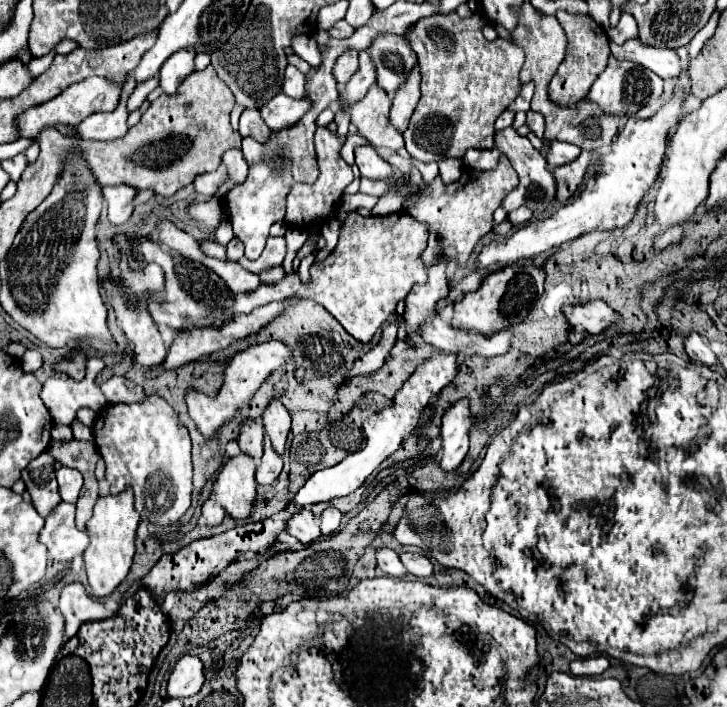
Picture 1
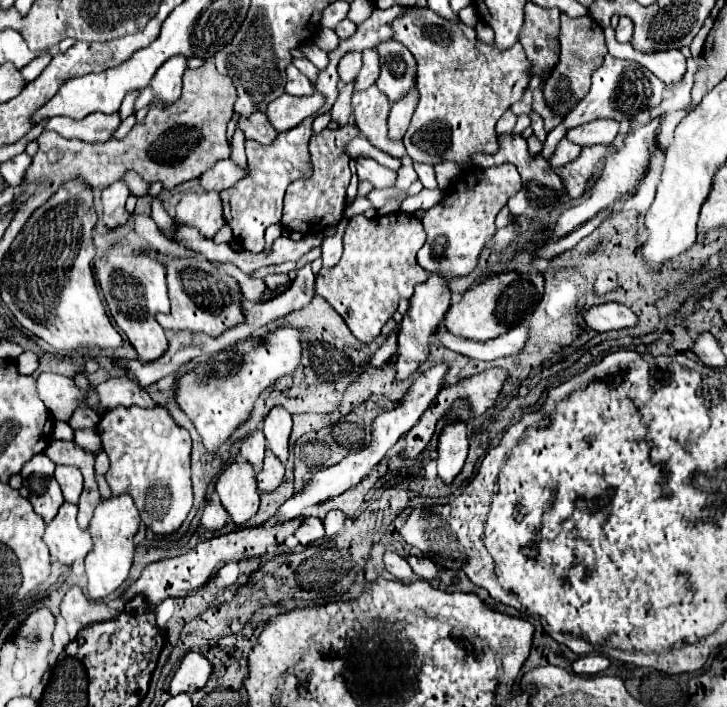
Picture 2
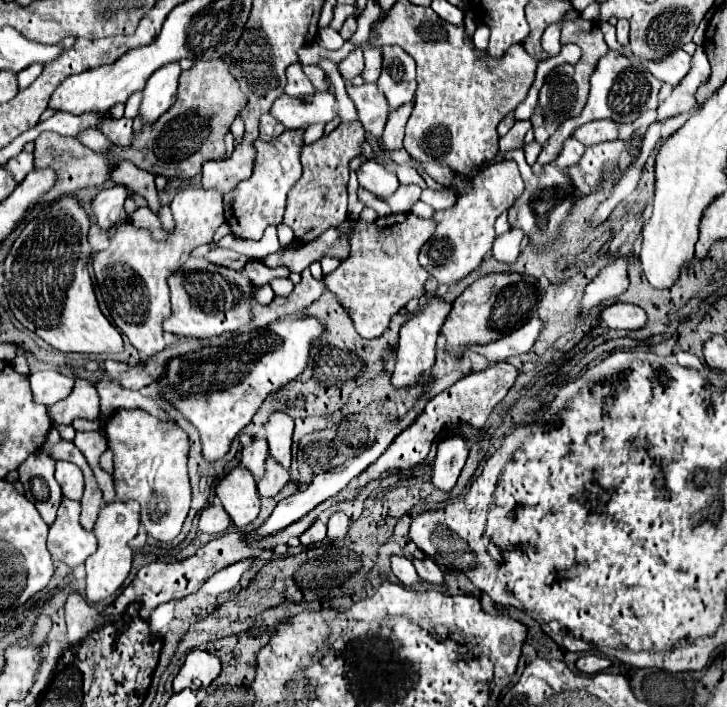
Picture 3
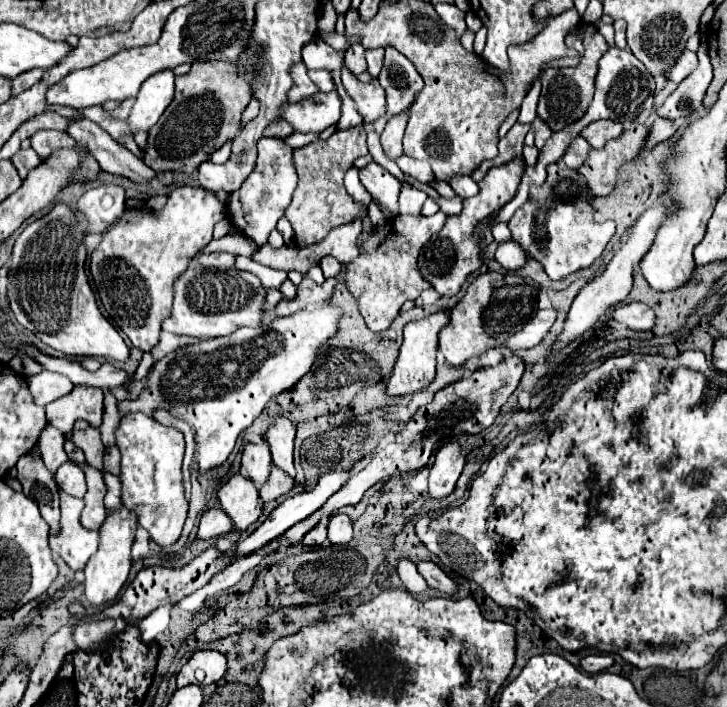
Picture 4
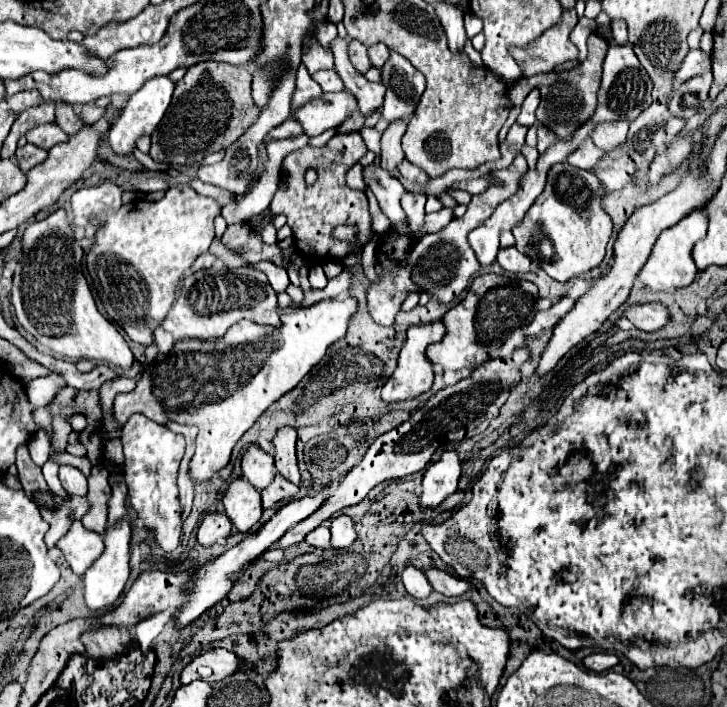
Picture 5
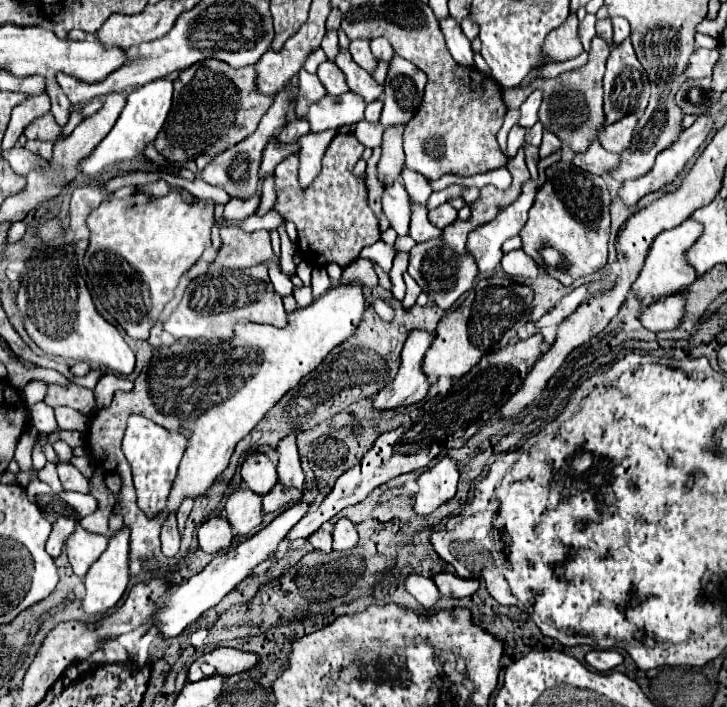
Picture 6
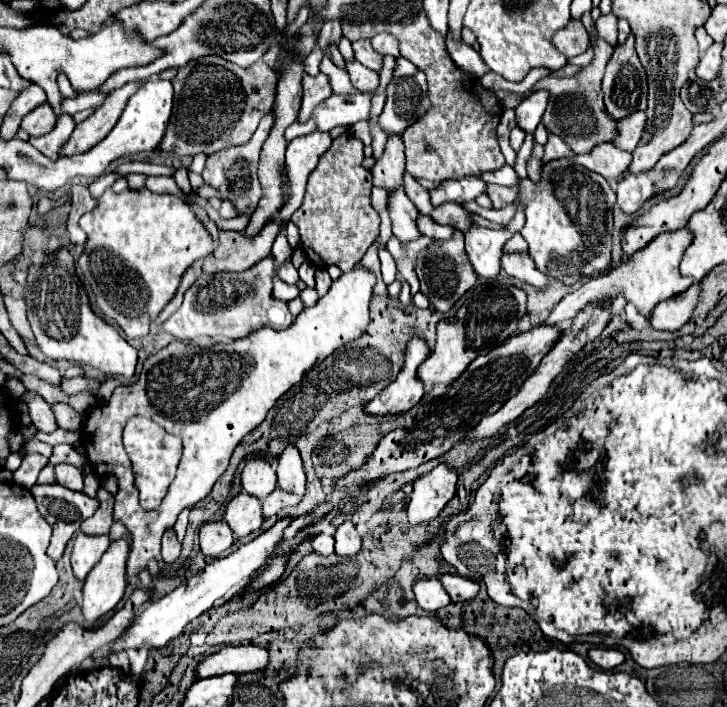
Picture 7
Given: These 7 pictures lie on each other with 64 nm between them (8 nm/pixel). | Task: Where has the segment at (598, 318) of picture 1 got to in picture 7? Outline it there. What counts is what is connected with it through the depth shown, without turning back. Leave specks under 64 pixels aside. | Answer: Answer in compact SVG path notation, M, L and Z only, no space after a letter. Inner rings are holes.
M694 284L690 290L660 302L650 316L650 326L654 330L680 330L692 318L698 296L700 286Z

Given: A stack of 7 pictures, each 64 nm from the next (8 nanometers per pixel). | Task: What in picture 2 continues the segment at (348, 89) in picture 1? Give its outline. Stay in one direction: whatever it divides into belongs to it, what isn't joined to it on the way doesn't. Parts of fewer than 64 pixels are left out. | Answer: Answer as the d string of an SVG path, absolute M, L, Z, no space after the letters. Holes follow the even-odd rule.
M364 50L362 52L362 70L358 72L354 80L354 92L362 92L368 86L372 86L378 80L380 64L378 64L378 54L376 50Z

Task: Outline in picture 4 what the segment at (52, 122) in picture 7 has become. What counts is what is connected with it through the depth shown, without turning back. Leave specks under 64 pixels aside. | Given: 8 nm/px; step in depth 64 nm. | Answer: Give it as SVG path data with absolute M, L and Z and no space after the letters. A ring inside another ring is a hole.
M40 130L32 136L32 148L36 150L36 154L40 156L40 160L50 158L56 150L60 148L78 148L76 140L66 134L66 132L58 132L58 130Z

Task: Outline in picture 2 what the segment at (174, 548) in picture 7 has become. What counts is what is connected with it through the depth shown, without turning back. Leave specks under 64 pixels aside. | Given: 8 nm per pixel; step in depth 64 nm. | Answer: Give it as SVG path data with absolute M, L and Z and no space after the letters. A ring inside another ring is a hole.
M118 406L106 410L96 426L96 432L102 438L102 450L110 458L106 482L112 496L130 494L142 522L150 530L164 536L178 530L192 508L190 434L174 422L164 406Z

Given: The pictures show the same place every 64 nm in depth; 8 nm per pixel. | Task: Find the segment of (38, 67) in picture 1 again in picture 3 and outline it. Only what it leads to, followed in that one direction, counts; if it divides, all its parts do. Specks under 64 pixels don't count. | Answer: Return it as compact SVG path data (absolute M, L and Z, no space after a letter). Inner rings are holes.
M32 64L30 68L26 68L17 74L19 91L24 90L41 74L43 70L42 64Z

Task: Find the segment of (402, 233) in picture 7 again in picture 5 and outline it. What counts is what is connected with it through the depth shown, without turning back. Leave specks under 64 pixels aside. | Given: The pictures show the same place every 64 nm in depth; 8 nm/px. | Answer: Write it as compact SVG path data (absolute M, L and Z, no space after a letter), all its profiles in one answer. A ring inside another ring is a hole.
M364 170L364 182L374 192L382 212L390 218L392 226L400 226L406 220L406 214L400 206L400 198L404 194L404 186L400 184L400 180L396 180L388 172Z

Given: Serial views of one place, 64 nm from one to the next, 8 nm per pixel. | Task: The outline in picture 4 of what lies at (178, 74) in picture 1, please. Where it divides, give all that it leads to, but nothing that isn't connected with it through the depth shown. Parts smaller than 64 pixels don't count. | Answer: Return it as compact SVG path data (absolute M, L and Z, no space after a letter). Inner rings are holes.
M174 70L156 72L154 76L150 76L142 84L136 96L136 104L130 112L130 118L126 120L130 124L130 130L132 132L150 130L158 122L166 106L172 102L172 98L174 98Z

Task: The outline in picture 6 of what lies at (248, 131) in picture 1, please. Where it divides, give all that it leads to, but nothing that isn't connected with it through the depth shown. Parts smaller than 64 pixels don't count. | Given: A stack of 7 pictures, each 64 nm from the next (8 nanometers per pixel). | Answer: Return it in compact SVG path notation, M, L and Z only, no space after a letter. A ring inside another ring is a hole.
M294 118L294 120L288 120L288 124L276 134L276 138L278 138L280 142L292 144L292 142L296 142L300 136L304 136L304 134L308 134L308 132L310 132L308 122L306 122L306 120L300 120L300 118Z

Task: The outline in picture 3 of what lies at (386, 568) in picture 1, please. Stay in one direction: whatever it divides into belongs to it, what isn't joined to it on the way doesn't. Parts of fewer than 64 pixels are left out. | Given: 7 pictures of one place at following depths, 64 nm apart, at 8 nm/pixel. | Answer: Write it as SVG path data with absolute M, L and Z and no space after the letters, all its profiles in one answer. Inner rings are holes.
M390 556L390 568L394 576L408 588L416 588L420 584L420 578L412 566L412 562L404 556Z

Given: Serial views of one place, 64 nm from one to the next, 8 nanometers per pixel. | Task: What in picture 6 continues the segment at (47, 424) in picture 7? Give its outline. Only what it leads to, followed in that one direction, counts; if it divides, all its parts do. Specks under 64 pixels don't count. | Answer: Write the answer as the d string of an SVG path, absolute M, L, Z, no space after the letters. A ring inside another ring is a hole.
M38 402L34 406L30 406L30 424L38 430L38 432L54 432L58 428L56 418L54 418L54 410L50 406L46 406L44 402Z

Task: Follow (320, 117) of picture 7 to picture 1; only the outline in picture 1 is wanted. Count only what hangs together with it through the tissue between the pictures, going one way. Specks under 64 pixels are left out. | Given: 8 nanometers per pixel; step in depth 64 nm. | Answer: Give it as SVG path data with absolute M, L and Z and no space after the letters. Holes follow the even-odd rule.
M286 94L274 96L260 108L260 116L270 130L282 130L290 124L296 124L310 110L310 100L296 100Z

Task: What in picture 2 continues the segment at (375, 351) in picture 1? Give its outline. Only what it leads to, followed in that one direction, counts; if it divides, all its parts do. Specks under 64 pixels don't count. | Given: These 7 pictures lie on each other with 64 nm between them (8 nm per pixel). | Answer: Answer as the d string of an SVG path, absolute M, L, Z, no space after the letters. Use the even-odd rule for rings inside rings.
M390 332L388 340L384 340L384 344L370 356L370 360L366 360L366 364L370 364L370 366L382 366L382 364L386 364L390 360L394 350L396 350L396 332Z

